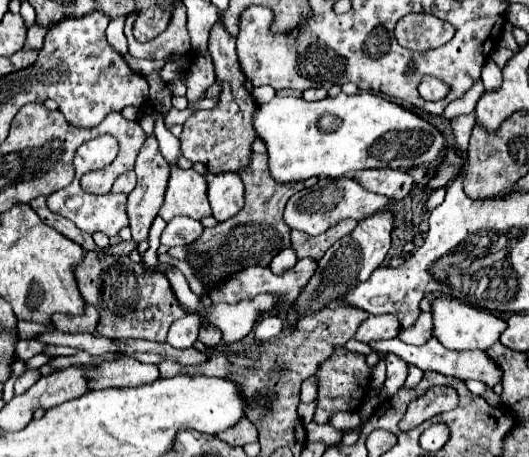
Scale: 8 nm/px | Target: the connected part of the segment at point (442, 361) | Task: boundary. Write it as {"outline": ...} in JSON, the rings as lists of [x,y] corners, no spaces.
{"outline":[[[391,338],[391,340],[379,340],[379,342],[373,342],[371,348],[375,348],[377,352],[391,352],[391,354],[397,354],[399,358],[403,358],[405,362],[409,364],[415,364],[417,368],[421,370],[435,370],[435,372],[441,372],[445,376],[455,376],[455,378],[461,378],[461,380],[481,380],[487,384],[487,390],[482,397],[491,404],[491,406],[501,406],[501,398],[493,392],[493,386],[501,382],[501,368],[497,368],[497,364],[493,364],[493,360],[489,360],[489,356],[485,356],[485,352],[481,350],[465,350],[465,352],[459,352],[459,350],[449,350],[445,348],[437,338],[431,338],[427,344],[423,346],[411,346],[411,344],[405,344],[401,342],[399,338]]]}

